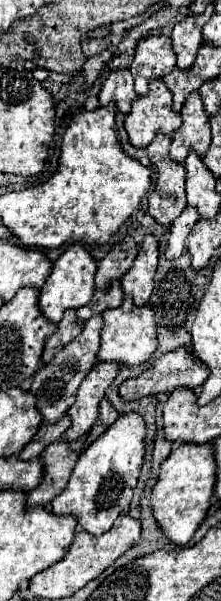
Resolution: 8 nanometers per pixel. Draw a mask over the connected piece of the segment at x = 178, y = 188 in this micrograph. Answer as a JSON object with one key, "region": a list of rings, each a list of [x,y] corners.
{"region":[[[156,135],[156,139],[146,147],[150,161],[158,169],[156,185],[148,195],[148,213],[156,219],[156,223],[164,227],[170,227],[188,205],[184,193],[186,169],[184,165],[172,163],[168,157],[168,147],[170,137],[166,135]]]}

